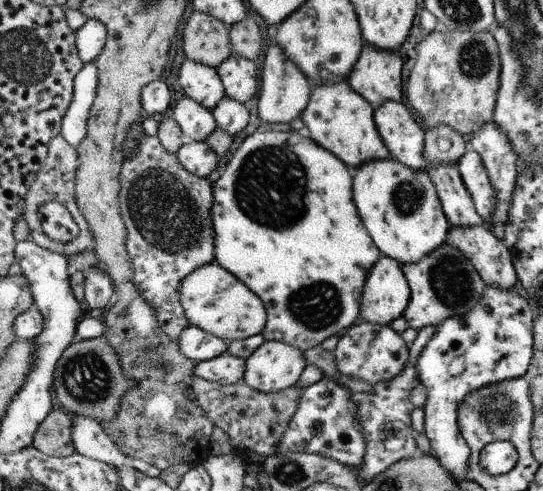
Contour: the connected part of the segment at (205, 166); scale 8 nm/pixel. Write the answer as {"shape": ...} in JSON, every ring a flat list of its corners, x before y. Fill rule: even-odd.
{"shape":[[188,141,182,145,176,154,180,165,196,177,207,178,215,169,218,163,216,152,208,147,206,141]]}

